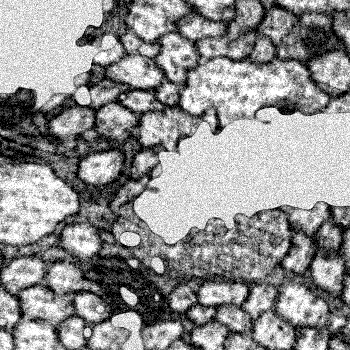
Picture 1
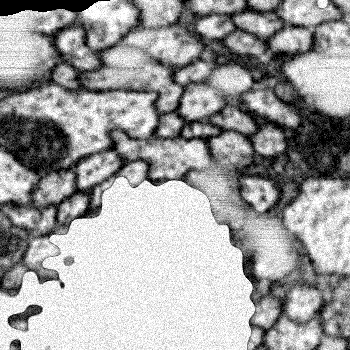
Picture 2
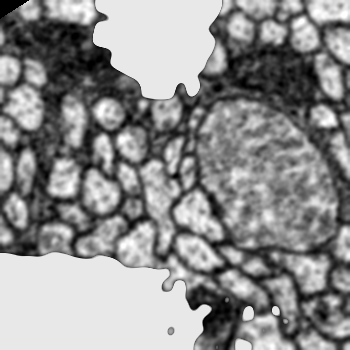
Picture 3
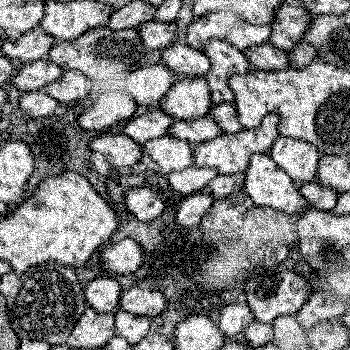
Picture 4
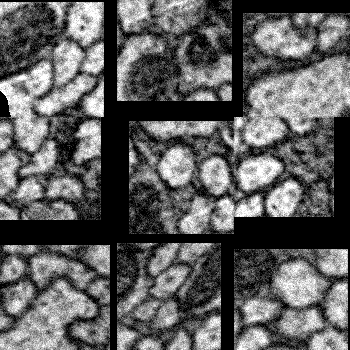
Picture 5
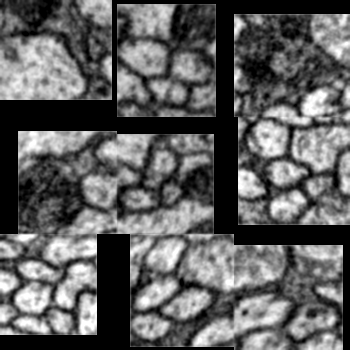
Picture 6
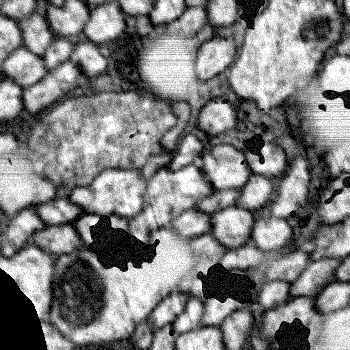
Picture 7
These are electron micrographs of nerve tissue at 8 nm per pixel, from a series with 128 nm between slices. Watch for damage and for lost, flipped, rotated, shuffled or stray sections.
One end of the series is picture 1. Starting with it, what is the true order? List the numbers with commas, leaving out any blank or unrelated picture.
1, 3, 2, 7, 6, 4, 5

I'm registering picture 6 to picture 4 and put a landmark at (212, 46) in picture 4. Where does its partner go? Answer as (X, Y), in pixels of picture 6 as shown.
(90, 268)

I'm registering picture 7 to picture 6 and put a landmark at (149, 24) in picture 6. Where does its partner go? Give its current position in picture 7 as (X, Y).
(106, 274)

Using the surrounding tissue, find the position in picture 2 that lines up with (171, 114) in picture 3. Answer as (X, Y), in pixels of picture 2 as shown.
(264, 193)

